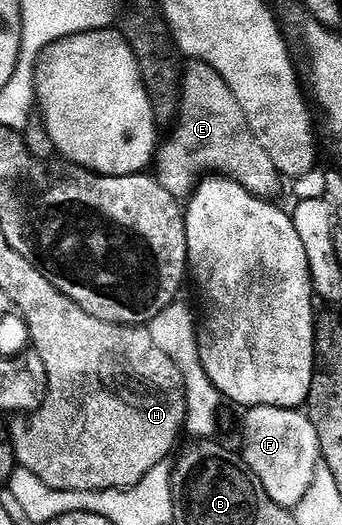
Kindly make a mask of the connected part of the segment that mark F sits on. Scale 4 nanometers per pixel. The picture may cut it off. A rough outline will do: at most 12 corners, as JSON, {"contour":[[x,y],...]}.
{"contour":[[251,407],[242,460],[295,509],[319,462],[301,411]]}

